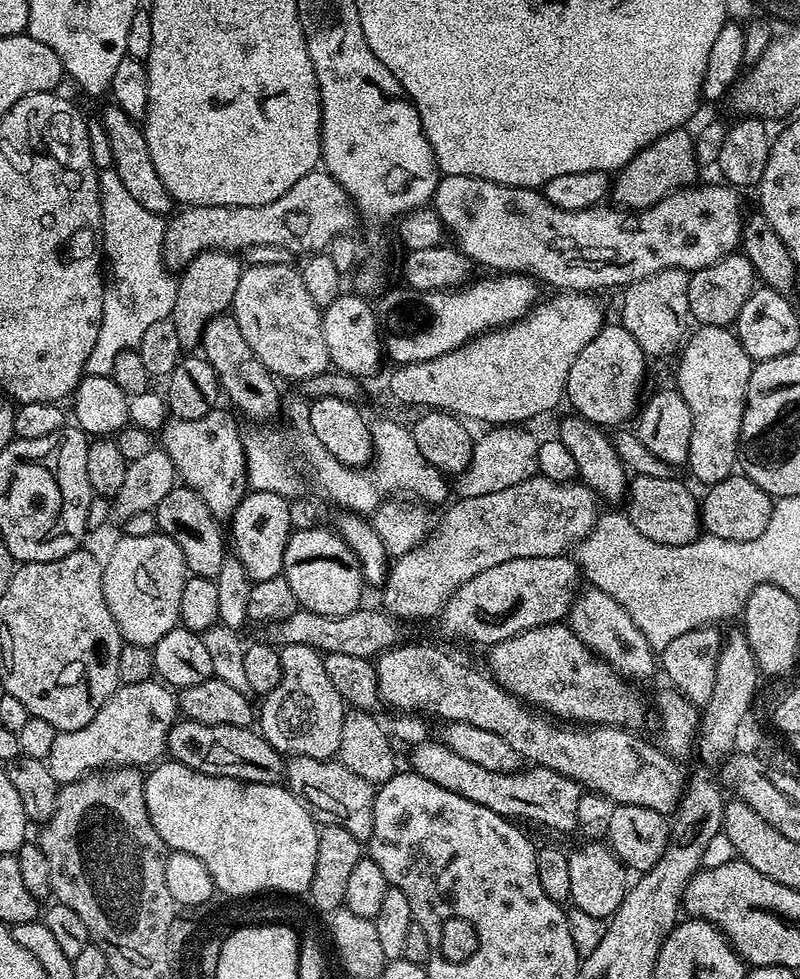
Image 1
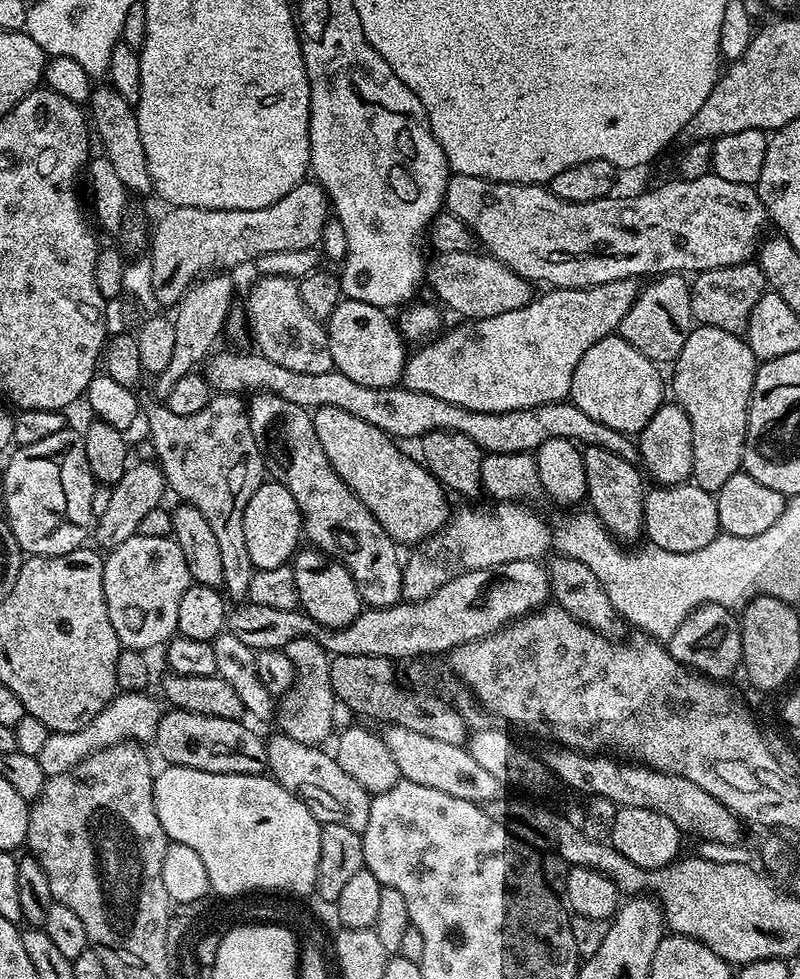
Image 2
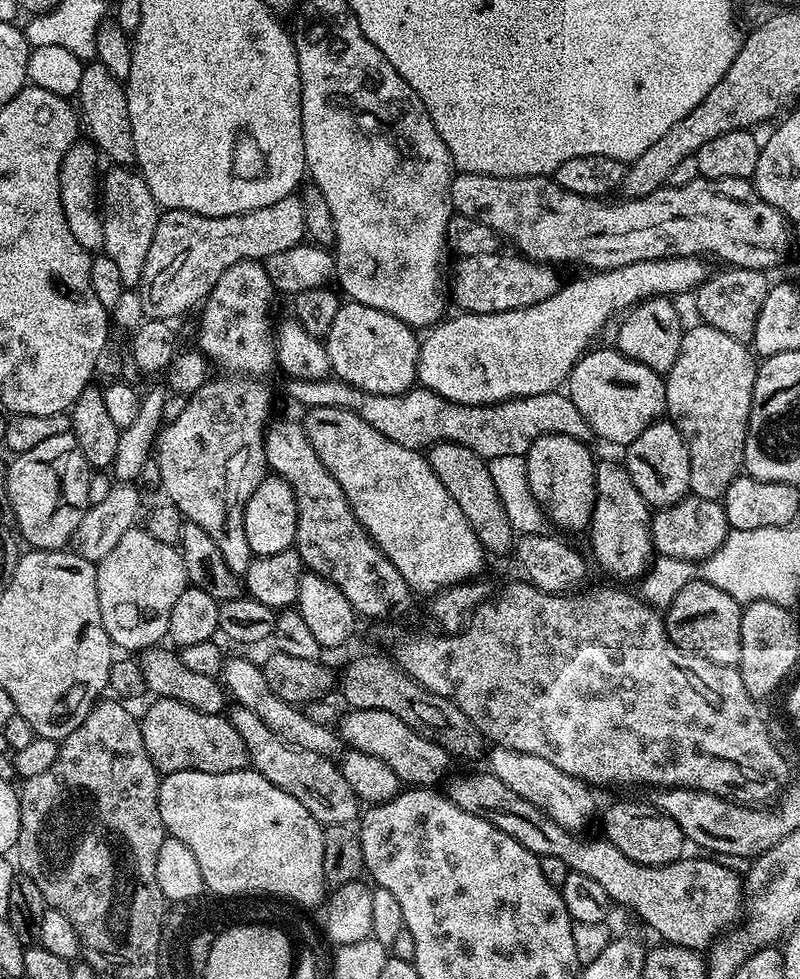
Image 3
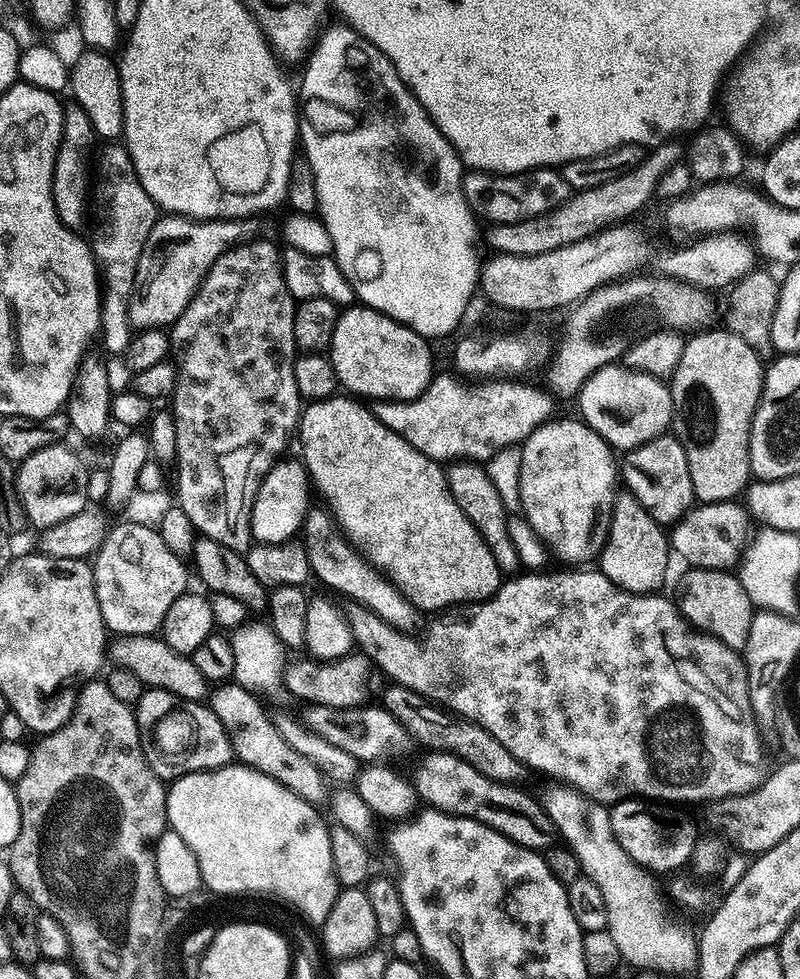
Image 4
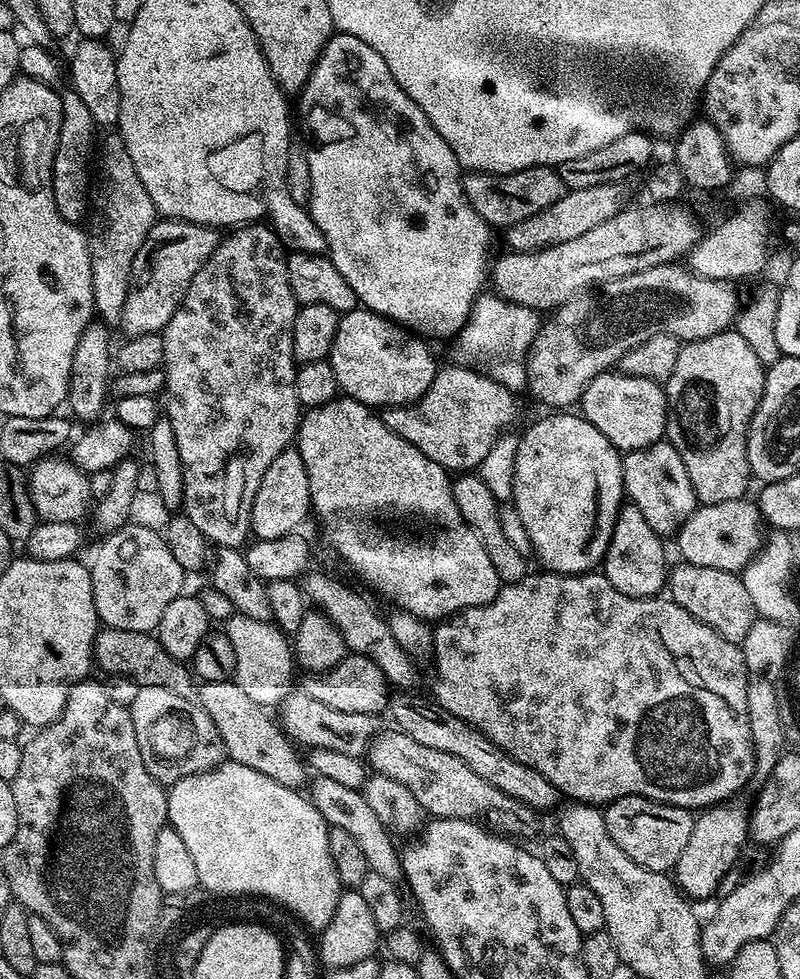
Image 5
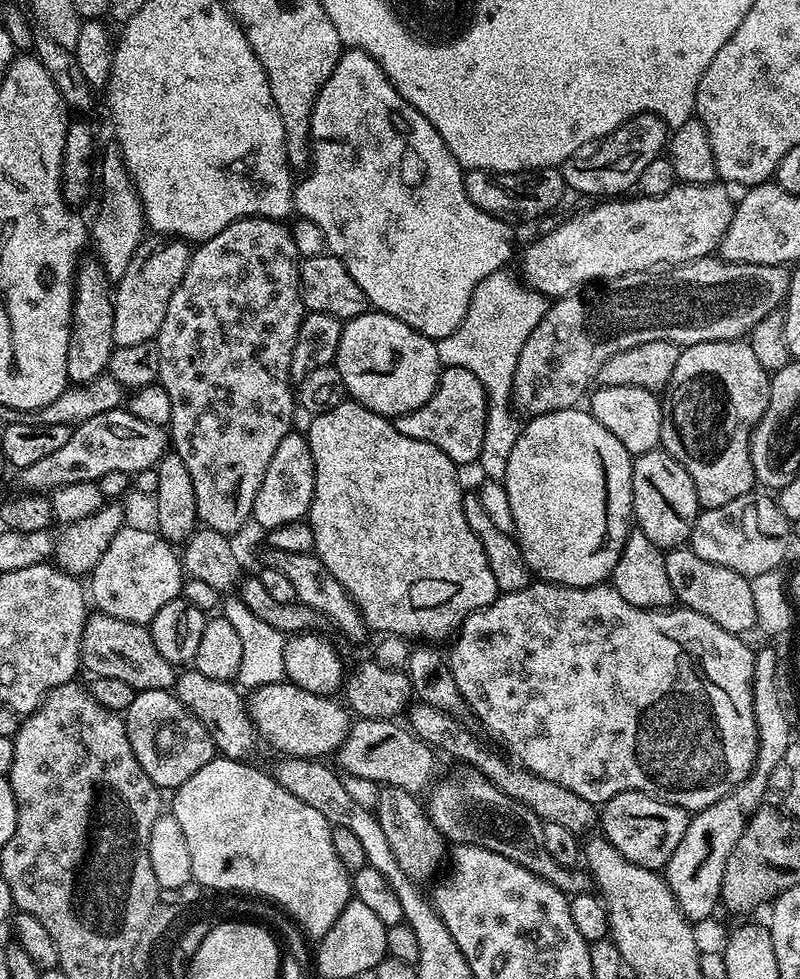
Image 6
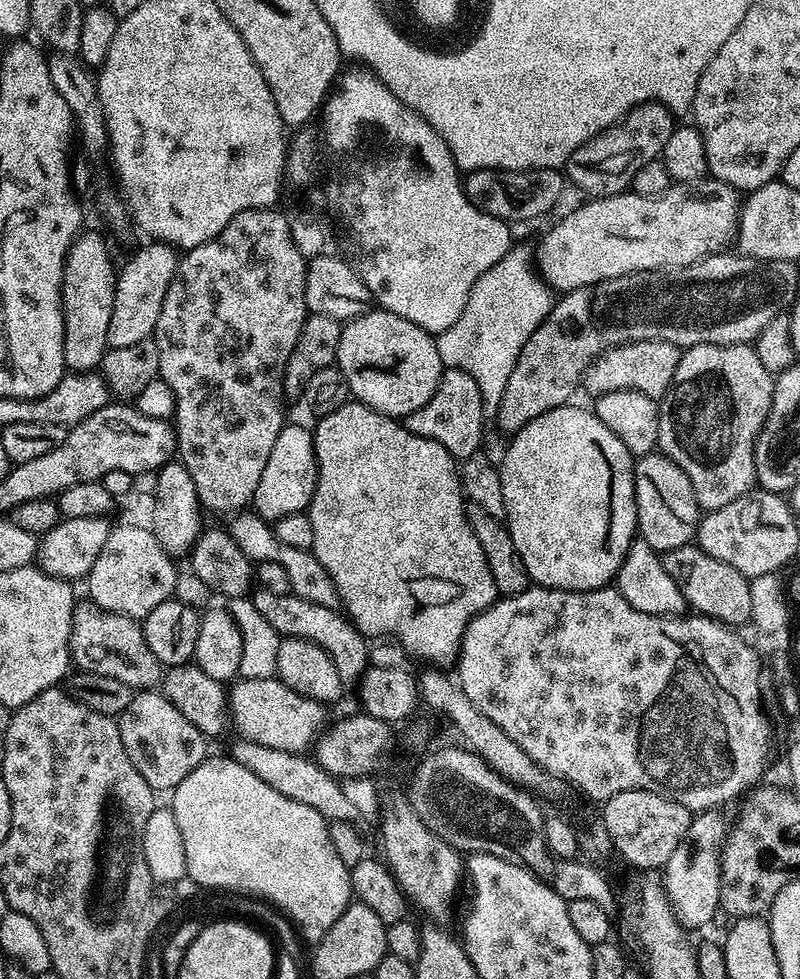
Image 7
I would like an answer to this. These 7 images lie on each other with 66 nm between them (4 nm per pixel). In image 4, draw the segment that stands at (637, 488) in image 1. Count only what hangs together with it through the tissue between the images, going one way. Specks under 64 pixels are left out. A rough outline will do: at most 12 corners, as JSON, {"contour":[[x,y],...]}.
{"contour":[[727,500],[688,509],[670,548],[694,568],[729,569],[750,518]]}

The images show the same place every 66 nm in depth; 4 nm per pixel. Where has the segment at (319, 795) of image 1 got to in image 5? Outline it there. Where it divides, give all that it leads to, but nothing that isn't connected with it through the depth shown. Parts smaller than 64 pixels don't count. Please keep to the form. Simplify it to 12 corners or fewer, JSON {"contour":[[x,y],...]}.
{"contour":[[233,679],[198,703],[231,763],[303,789],[305,757]]}

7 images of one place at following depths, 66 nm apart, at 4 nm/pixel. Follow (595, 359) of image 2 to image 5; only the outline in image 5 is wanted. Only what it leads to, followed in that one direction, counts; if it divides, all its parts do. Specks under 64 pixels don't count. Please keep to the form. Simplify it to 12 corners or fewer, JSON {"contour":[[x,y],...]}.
{"contour":[[609,370],[582,415],[621,453],[665,439],[657,381]]}

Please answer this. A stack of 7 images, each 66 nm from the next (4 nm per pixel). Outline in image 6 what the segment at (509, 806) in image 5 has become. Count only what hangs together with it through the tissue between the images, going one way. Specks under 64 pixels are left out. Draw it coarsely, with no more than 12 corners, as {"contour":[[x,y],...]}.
{"contour":[[353,719],[341,773],[423,793],[437,753],[395,719]]}

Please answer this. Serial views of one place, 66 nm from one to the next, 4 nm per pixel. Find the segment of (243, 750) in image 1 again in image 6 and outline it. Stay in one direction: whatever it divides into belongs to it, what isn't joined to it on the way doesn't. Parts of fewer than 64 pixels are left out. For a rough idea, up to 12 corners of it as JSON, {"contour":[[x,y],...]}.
{"contour":[[175,691],[137,692],[130,750],[161,790],[217,755],[212,731]]}

